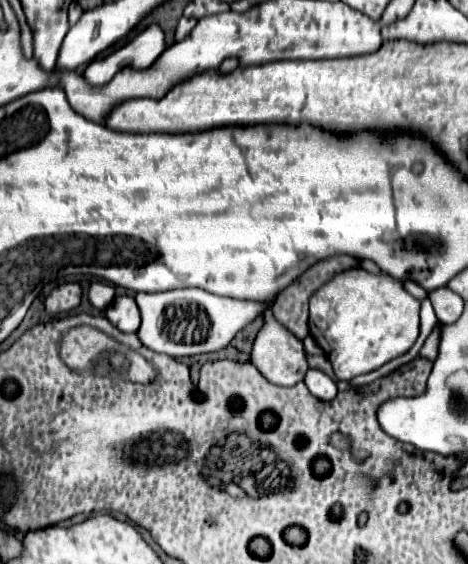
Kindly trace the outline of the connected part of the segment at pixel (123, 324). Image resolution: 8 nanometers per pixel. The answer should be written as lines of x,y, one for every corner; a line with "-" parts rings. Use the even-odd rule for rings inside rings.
127,294
117,296
115,302
111,302
103,310
103,314
121,332
137,332
137,328
141,324
141,316
139,316
139,308
135,304
135,298
127,296

